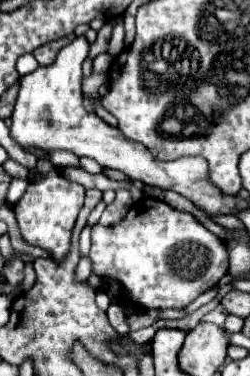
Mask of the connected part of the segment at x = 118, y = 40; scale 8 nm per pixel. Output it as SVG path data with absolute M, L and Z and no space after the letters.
M118 21L114 25L114 33L112 33L112 39L108 45L108 55L116 57L122 49L124 49L124 25L122 25L122 21Z

